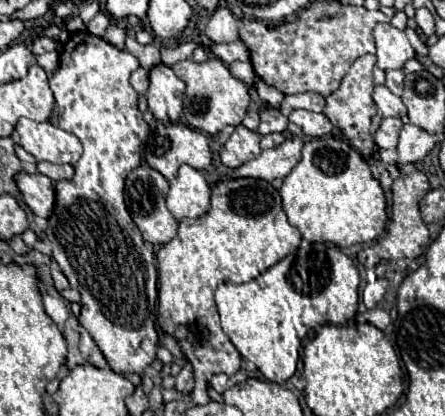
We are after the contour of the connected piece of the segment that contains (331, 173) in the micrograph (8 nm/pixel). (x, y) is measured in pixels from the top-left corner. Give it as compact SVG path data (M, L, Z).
M333 135L309 139L305 143L301 161L283 181L281 199L283 199L283 211L287 213L289 223L293 227L297 227L301 231L303 239L307 239L309 243L331 241L339 247L351 247L355 243L373 241L375 237L379 237L385 231L387 201L385 201L379 181L371 175L367 161L357 153L357 149L351 147L351 143L333 139Z

